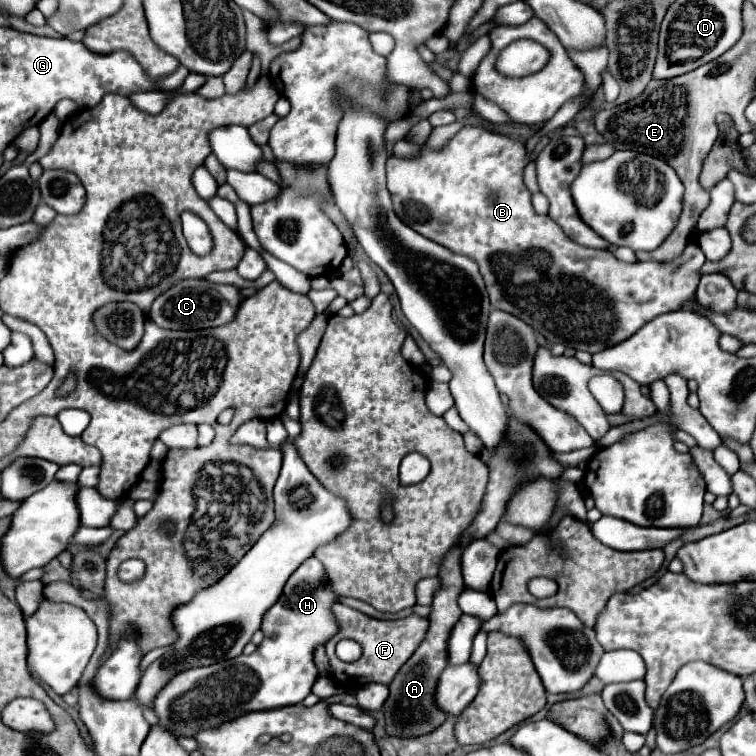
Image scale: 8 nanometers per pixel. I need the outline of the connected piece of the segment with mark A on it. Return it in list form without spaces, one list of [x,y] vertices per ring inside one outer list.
[[[465,535],[461,537],[459,545],[453,547],[447,557],[443,559],[439,579],[441,579],[441,589],[437,591],[433,599],[433,611],[429,615],[429,631],[417,651],[411,655],[411,659],[399,669],[395,679],[387,685],[389,687],[389,697],[383,703],[383,713],[385,713],[385,731],[393,737],[419,737],[423,733],[435,731],[445,719],[447,713],[441,711],[435,703],[435,689],[439,675],[447,667],[447,637],[451,635],[451,629],[455,621],[461,617],[461,609],[457,605],[457,597],[463,591],[463,577],[461,577],[461,549],[467,545]]]

